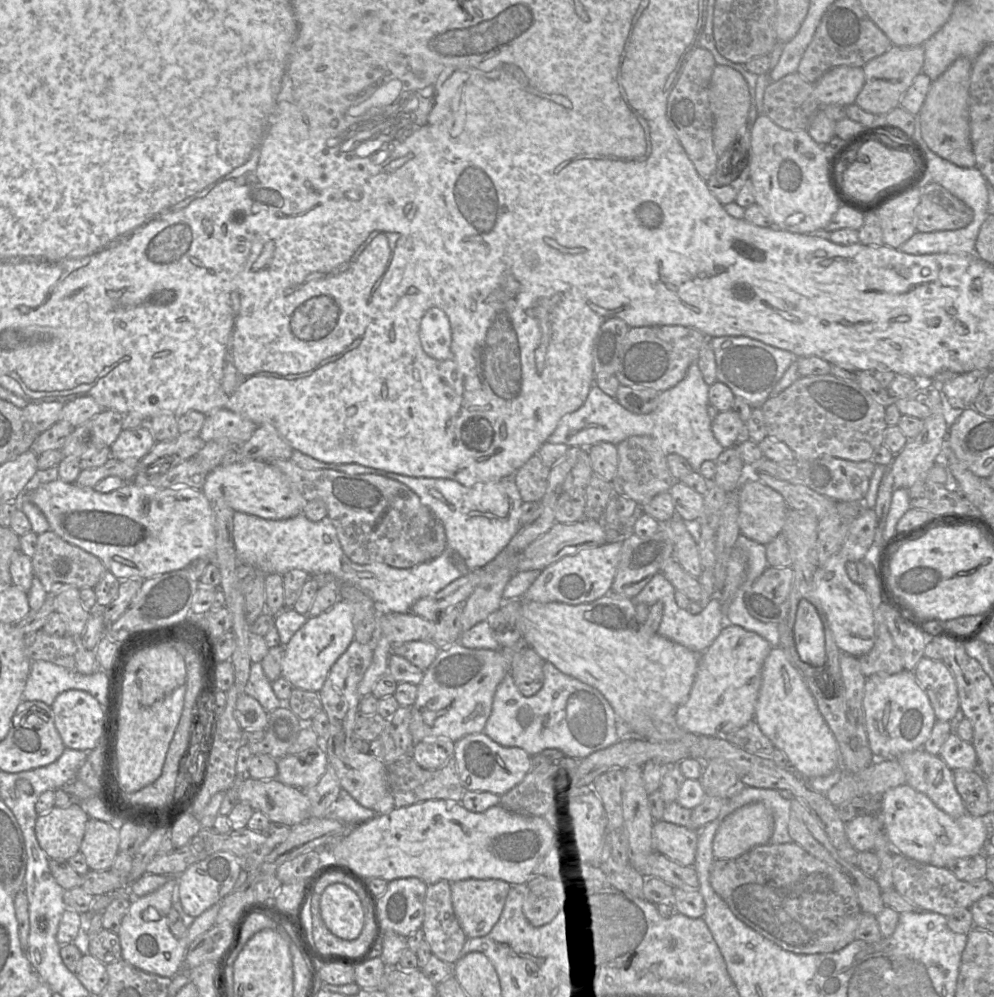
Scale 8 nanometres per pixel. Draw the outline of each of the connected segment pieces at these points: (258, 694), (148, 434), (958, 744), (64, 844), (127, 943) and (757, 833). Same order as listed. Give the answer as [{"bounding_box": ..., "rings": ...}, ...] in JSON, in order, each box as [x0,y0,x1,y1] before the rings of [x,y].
[{"bounding_box":[244,663,290,713],"rings":[[[251,663],[244,693],[255,698],[268,713],[277,708],[290,709],[289,699],[282,700],[275,695],[272,682],[265,676],[260,663]]]},{"bounding_box":[110,423,156,461],"rings":[[[148,423],[133,429],[123,429],[110,446],[111,456],[123,461],[139,461],[155,443],[156,439]]]},{"bounding_box":[938,733,978,770],"rings":[[[950,733],[938,756],[952,770],[976,770],[978,768],[977,755],[973,745],[956,734]]]},{"bounding_box":[35,801,88,861],"rings":[[[76,801],[64,808],[54,806],[38,815],[35,834],[49,859],[67,861],[80,852],[88,820],[88,814]]]},{"bounding_box":[117,877,220,978],"rings":[[[168,877],[168,881],[154,892],[134,898],[117,933],[123,960],[144,972],[167,978],[173,978],[181,971],[188,947],[198,936],[215,925],[220,910],[219,903],[211,906],[194,918],[185,936],[176,938],[168,926],[168,914],[172,908],[172,893],[176,884],[176,877]]]},{"bounding_box":[713,802,774,860],"rings":[[[760,802],[744,805],[723,819],[713,839],[713,856],[715,860],[737,858],[756,846],[768,844],[773,830],[774,818],[768,807]]]}]

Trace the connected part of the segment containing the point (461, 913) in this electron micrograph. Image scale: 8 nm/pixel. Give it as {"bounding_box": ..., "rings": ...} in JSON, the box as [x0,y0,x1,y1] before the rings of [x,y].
{"bounding_box":[450,879,511,938],"rings":[[[466,879],[450,883],[451,900],[457,920],[467,938],[487,935],[503,911],[511,885],[499,879]]]}

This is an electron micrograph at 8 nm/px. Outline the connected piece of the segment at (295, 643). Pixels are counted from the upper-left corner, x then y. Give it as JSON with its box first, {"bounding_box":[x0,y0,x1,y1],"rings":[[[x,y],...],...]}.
{"bounding_box":[281,599,354,693],"rings":[[[342,599],[329,610],[315,617],[309,617],[285,645],[281,677],[289,681],[294,688],[318,693],[333,664],[354,640],[353,617],[352,605]]]}

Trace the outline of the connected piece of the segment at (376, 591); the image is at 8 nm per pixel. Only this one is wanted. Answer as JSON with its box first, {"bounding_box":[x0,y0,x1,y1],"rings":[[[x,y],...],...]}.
{"bounding_box":[233,449,523,613],"rings":[[[296,449],[290,460],[303,469],[332,469],[350,475],[377,474],[405,484],[443,524],[446,549],[430,561],[411,568],[395,568],[380,562],[362,565],[346,556],[336,528],[328,517],[313,522],[300,513],[288,519],[270,520],[235,511],[233,540],[239,565],[252,565],[264,574],[283,575],[290,570],[300,569],[311,576],[332,577],[341,584],[360,588],[390,612],[408,613],[419,599],[434,595],[464,574],[485,567],[506,548],[520,528],[523,501],[514,476],[466,487],[447,478],[407,476],[358,463],[325,463]]]}

